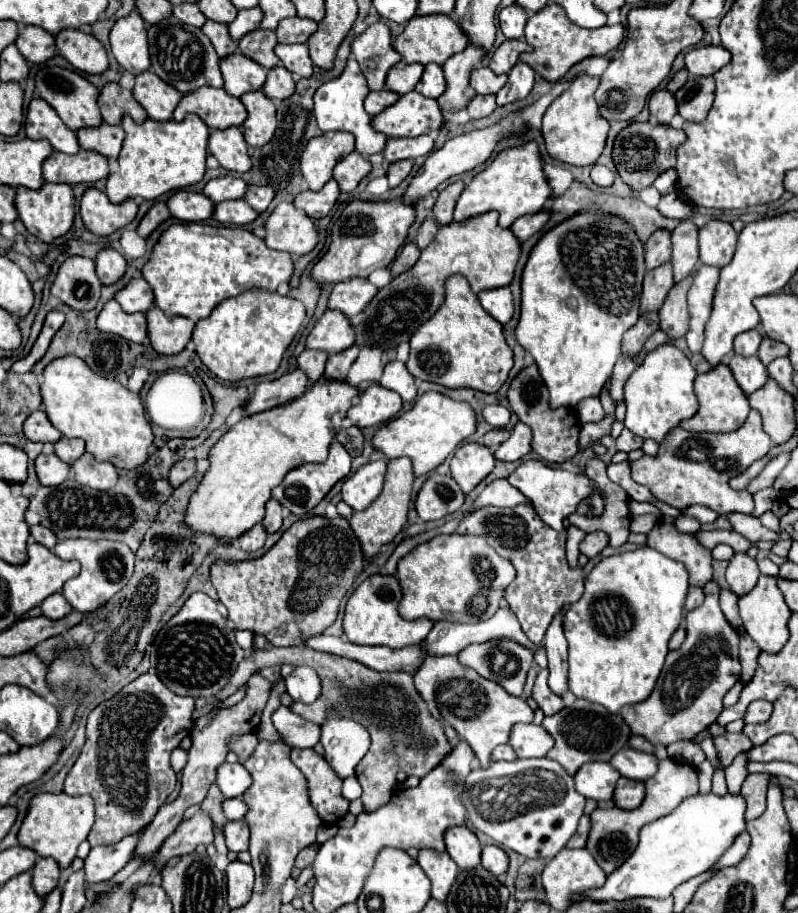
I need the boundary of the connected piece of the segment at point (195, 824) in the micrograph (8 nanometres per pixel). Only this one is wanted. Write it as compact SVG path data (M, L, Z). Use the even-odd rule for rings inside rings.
M197 813L171 833L157 851L157 867L173 857L189 855L197 845L209 845L213 841L213 821L207 813Z

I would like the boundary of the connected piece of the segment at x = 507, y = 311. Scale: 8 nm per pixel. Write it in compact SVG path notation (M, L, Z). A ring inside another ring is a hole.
M509 287L501 289L485 289L479 293L481 305L487 309L489 315L493 315L499 323L507 323L513 315L513 297Z

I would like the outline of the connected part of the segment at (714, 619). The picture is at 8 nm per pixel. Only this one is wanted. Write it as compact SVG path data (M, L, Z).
M709 581L703 591L705 603L685 615L687 639L679 649L667 653L667 661L649 701L633 705L633 709L625 709L623 713L631 733L645 737L653 745L671 745L681 739L691 739L715 723L723 709L723 695L741 675L739 635L719 607L719 585Z

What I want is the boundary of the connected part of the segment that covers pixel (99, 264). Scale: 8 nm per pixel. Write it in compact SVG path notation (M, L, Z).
M105 247L97 253L95 257L95 267L97 267L97 275L101 279L101 283L115 283L119 277L123 277L125 273L125 259L119 251Z

